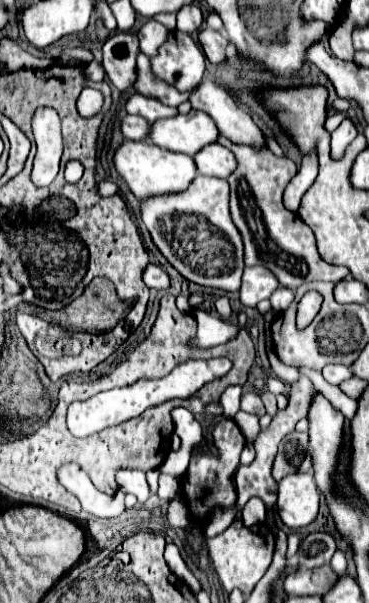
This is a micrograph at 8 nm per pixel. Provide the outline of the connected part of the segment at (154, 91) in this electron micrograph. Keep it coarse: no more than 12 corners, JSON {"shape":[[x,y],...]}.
{"shape":[[139,55],[135,91],[179,107],[189,93],[175,93],[149,71],[149,57]]}

